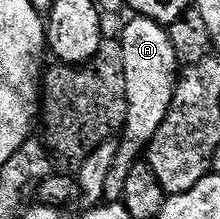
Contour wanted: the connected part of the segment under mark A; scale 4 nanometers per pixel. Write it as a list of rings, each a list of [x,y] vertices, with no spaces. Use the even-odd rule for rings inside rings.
[[[144,16],[132,17],[119,38],[125,53],[127,110],[126,122],[118,137],[117,155],[105,181],[103,199],[106,203],[122,201],[130,171],[140,161],[169,112],[181,68],[176,58],[176,50],[173,49],[170,31],[153,19]]]

